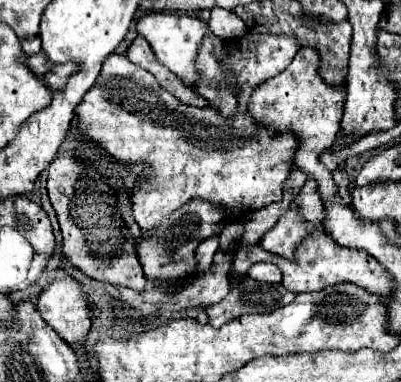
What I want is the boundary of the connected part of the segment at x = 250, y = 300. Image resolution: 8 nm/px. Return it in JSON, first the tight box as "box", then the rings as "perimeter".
{"box":[206,279,294,327],"perimeter":[[[244,279],[230,287],[230,293],[214,305],[206,307],[208,323],[212,327],[222,327],[224,323],[248,315],[248,313],[270,313],[288,305],[294,293],[282,285],[266,285],[262,281]]]}

